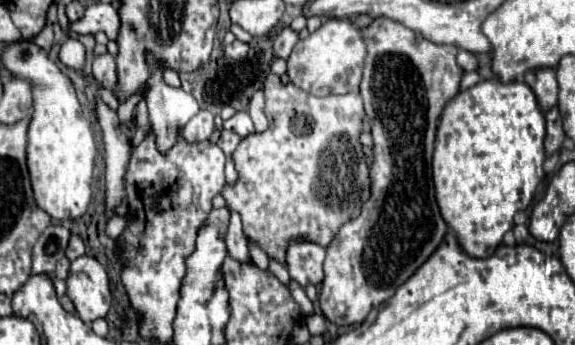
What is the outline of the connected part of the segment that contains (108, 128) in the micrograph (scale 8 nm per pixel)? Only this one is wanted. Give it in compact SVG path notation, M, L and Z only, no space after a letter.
M99 93L97 99L97 119L103 129L103 143L105 143L105 185L107 185L107 217L113 215L113 207L121 203L123 191L123 175L129 163L129 137L121 131L121 123L117 119L117 111L113 111Z

